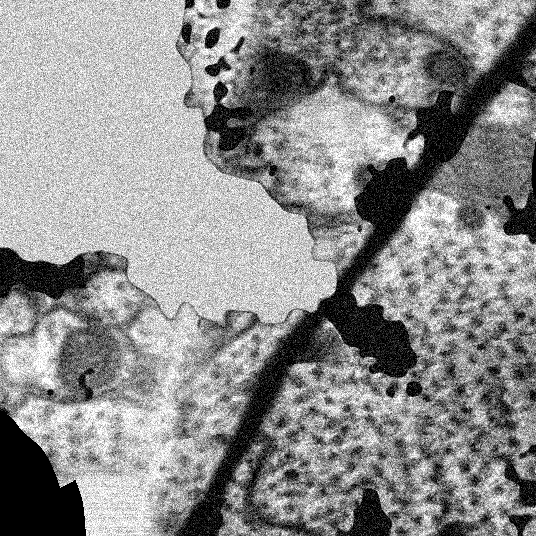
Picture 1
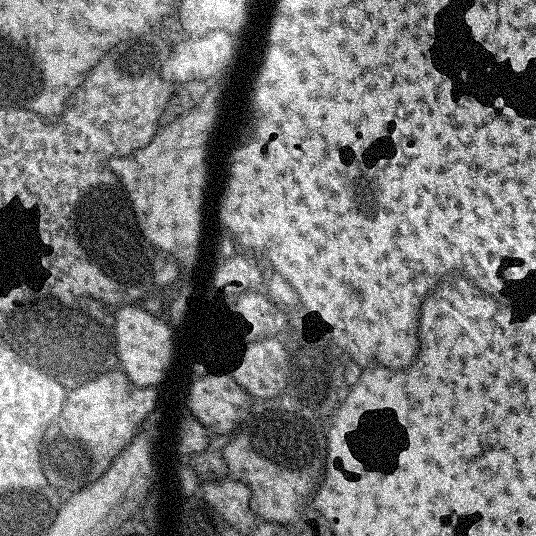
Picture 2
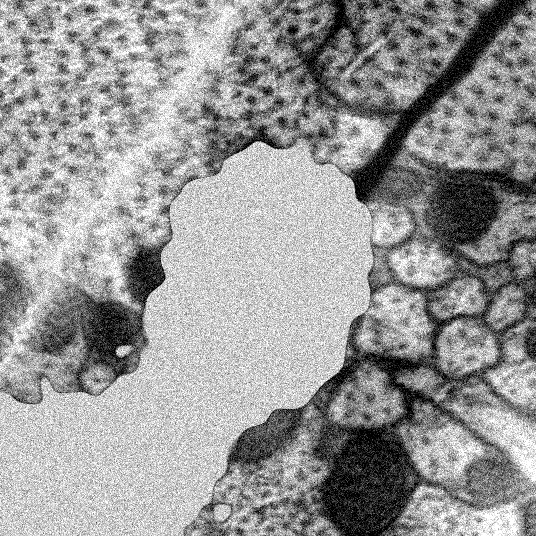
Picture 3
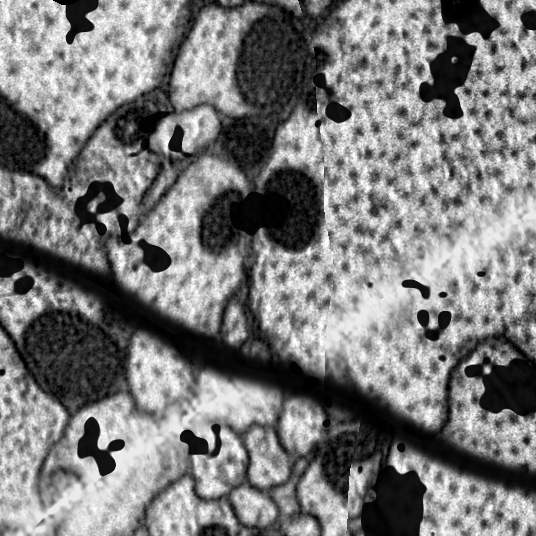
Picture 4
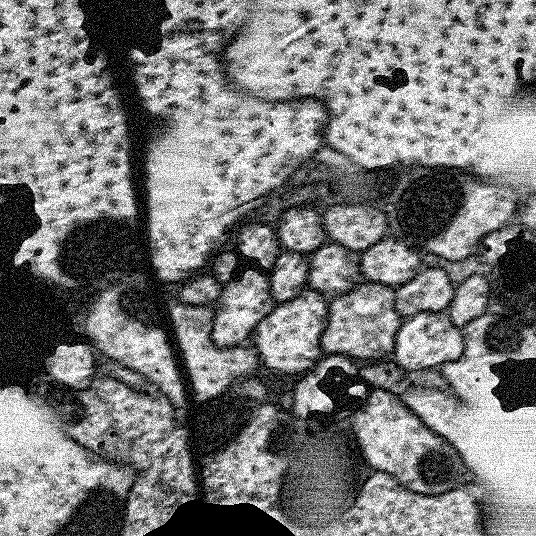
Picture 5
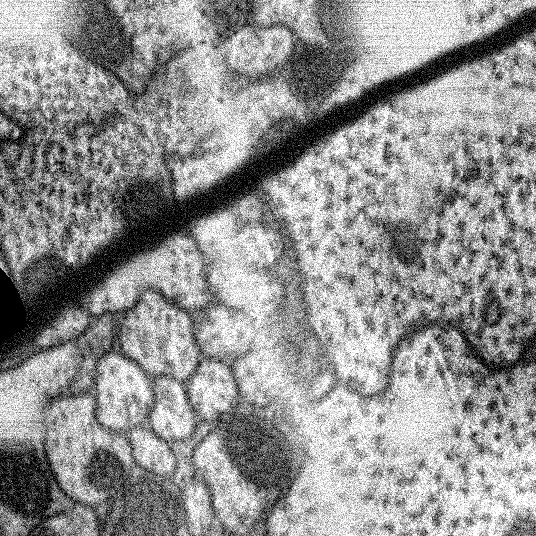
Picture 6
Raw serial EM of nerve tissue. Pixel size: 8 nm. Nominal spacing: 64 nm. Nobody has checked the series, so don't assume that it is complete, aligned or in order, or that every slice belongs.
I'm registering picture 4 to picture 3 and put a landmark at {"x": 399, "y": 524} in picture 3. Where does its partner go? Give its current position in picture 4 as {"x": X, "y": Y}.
{"x": 30, "y": 385}

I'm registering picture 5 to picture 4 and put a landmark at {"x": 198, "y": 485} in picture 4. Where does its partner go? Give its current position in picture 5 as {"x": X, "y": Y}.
{"x": 450, "y": 357}

